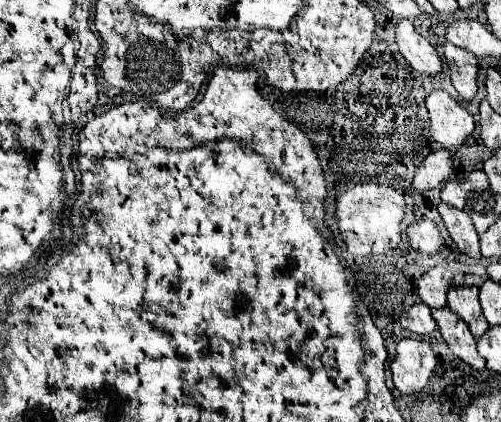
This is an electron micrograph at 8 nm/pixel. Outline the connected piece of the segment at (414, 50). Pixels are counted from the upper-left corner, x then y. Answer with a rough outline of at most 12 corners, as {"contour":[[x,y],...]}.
{"contour":[[410,20],[396,24],[396,44],[422,74],[442,70],[434,46]]}

